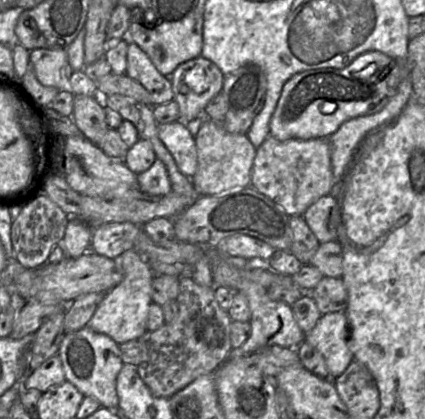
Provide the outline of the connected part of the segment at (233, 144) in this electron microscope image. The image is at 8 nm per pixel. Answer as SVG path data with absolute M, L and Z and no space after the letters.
M206 117L194 139L198 167L191 182L200 196L219 195L250 185L257 149L254 148L246 134L231 134L220 123Z

